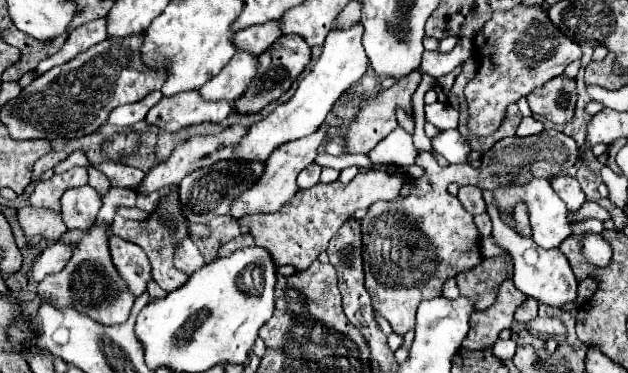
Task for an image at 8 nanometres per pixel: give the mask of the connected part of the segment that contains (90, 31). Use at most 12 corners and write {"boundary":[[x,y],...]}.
{"boundary":[[106,18],[72,30],[64,46],[42,60],[36,74],[76,58],[106,40]]}

